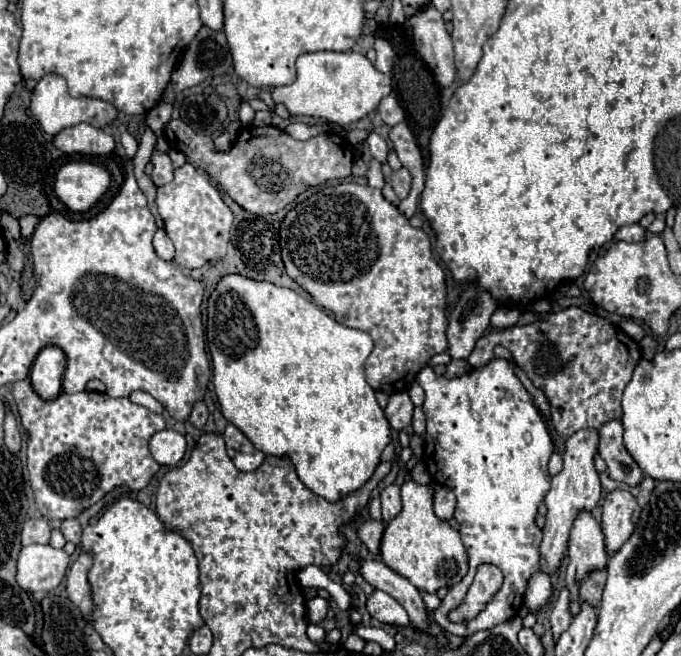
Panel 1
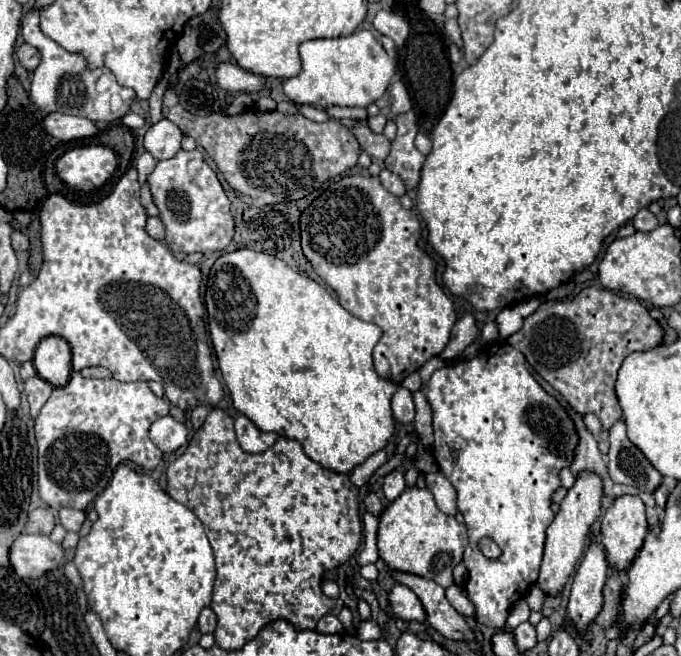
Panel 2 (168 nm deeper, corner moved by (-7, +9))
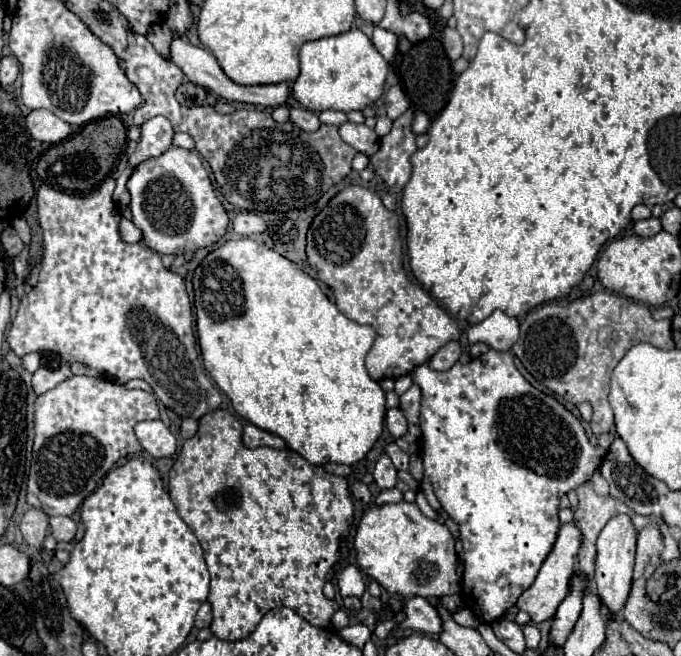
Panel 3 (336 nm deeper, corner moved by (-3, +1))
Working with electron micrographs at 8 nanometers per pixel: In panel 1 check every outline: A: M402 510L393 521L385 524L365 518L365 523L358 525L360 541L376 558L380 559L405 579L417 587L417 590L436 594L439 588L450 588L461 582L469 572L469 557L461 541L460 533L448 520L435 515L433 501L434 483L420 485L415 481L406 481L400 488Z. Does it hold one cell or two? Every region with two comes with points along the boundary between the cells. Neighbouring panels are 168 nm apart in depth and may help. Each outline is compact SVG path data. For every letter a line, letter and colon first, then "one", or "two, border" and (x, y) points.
A: two, border (386, 524), (380, 540), (380, 556)

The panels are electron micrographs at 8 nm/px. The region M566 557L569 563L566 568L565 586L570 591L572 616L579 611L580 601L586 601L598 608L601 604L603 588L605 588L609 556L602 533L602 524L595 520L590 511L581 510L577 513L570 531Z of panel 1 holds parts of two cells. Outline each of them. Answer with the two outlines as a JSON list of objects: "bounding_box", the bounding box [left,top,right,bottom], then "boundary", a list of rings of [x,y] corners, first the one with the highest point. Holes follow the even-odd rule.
[{"bounding_box":[565,511,608,616],"boundary":[[[590,511],[577,513],[570,531],[566,557],[569,563],[565,586],[570,591],[570,610],[574,616],[580,608],[579,582],[590,571],[606,569],[608,565],[602,524],[595,520]]]},{"bounding_box":[578,569,606,608],"boundary":[[[606,569],[590,571],[578,584],[580,601],[586,601],[598,608],[598,605],[601,604],[605,582]]]}]

